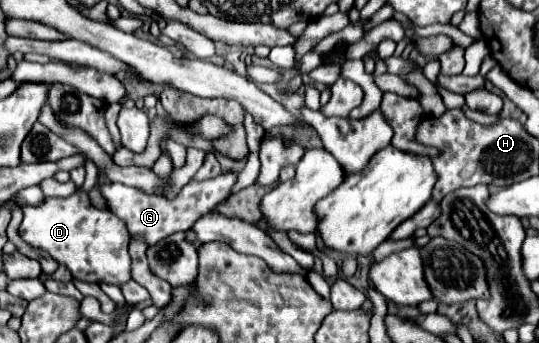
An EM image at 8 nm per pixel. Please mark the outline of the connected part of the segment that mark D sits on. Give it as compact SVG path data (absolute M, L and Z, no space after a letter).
M72 193L70 197L50 197L36 207L22 207L24 221L20 237L36 249L48 251L58 263L66 265L76 279L88 283L114 283L122 285L132 279L128 243L130 235L126 225L108 209L96 209L88 195Z

